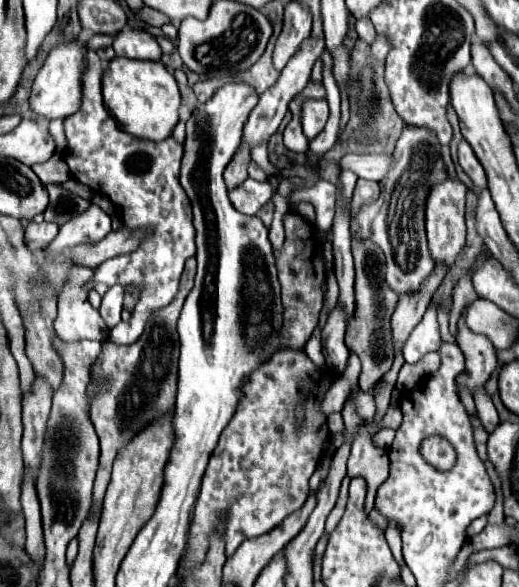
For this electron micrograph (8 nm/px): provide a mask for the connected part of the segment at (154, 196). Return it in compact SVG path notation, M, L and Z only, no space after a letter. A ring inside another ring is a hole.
M86 51L86 67L82 73L82 105L74 115L64 119L64 133L68 139L64 159L76 181L110 197L124 227L146 231L146 239L136 251L108 259L94 269L94 283L104 283L108 287L134 285L140 289L140 299L131 312L131 320L127 324L120 322L109 331L108 336L116 345L130 345L142 335L146 319L149 319L152 311L166 307L178 293L184 263L196 253L196 231L190 200L178 183L184 153L182 145L176 143L172 135L160 143L154 143L124 133L104 109L100 89L102 71L104 69L96 51Z

